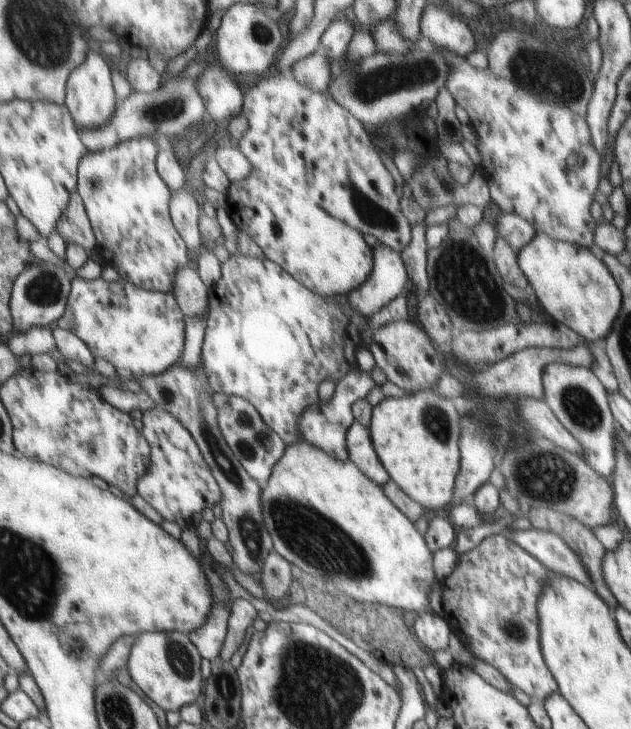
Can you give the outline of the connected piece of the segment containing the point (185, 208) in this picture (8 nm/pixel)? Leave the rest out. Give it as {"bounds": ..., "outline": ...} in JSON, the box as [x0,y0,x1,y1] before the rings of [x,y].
{"bounds":[170,189,205,252],"outline":[[[179,189],[175,191],[170,203],[172,221],[181,233],[189,250],[199,252],[205,240],[201,237],[199,220],[202,215],[199,203],[191,191]]]}

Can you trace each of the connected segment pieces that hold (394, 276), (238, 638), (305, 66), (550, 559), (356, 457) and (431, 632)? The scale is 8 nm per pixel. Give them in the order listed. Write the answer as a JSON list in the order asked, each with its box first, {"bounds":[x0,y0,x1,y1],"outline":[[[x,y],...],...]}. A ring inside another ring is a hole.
[{"bounds":[350,245,410,316],"outline":[[[376,245],[373,274],[362,287],[350,293],[351,307],[363,315],[371,316],[407,292],[410,281],[400,253],[390,245]]]},{"bounds":[219,599,260,662],"outline":[[[236,599],[230,608],[231,615],[227,628],[225,643],[219,654],[226,662],[234,656],[234,652],[240,648],[244,642],[248,628],[254,624],[254,620],[260,616],[256,608],[246,599]]]},{"bounds":[290,52,330,92],"outline":[[[316,52],[296,61],[290,72],[302,84],[316,92],[328,92],[330,80],[330,64],[328,59]]]},{"bounds":[504,526,593,587],"outline":[[[532,526],[524,531],[511,532],[507,529],[504,534],[537,557],[546,568],[593,587],[593,580],[582,559],[558,532]]]},{"bounds":[346,421,391,488],"outline":[[[354,421],[348,430],[346,440],[348,441],[348,460],[361,469],[372,482],[383,488],[391,476],[386,472],[374,450],[369,429]]]},{"bounds":[414,611,451,652],"outline":[[[434,611],[420,612],[414,624],[414,630],[418,640],[421,640],[426,648],[434,652],[449,648],[451,627],[445,618]]]}]

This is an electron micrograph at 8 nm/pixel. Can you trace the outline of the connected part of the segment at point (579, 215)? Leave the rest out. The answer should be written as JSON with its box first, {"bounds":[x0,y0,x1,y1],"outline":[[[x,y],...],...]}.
{"bounds":[439,48,600,248],"outline":[[[439,48],[439,52],[449,64],[449,77],[447,78],[446,88],[452,94],[453,99],[457,104],[461,104],[466,108],[470,115],[471,122],[477,132],[482,134],[482,138],[478,138],[477,148],[480,150],[482,160],[480,166],[484,166],[482,175],[487,180],[492,192],[492,197],[495,199],[495,203],[500,208],[502,214],[514,214],[523,217],[526,221],[529,221],[537,233],[544,233],[553,237],[557,241],[566,241],[570,244],[575,244],[584,248],[590,248],[594,246],[594,230],[596,230],[596,222],[590,214],[590,204],[594,202],[594,194],[598,190],[598,182],[600,182],[600,156],[598,152],[594,150],[592,146],[592,138],[590,138],[590,130],[588,130],[588,124],[586,124],[586,118],[584,116],[578,116],[574,114],[570,108],[566,110],[566,106],[558,106],[558,104],[548,104],[548,102],[542,102],[538,98],[534,97],[528,92],[524,92],[514,82],[495,77],[488,69],[476,70],[467,61],[466,58],[460,55],[451,53],[450,51],[444,51]]]}

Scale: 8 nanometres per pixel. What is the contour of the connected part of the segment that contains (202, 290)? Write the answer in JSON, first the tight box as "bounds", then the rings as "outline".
{"bounds":[172,264,210,317],"outline":[[[194,264],[178,268],[172,293],[186,317],[208,312],[210,288],[204,284]]]}

